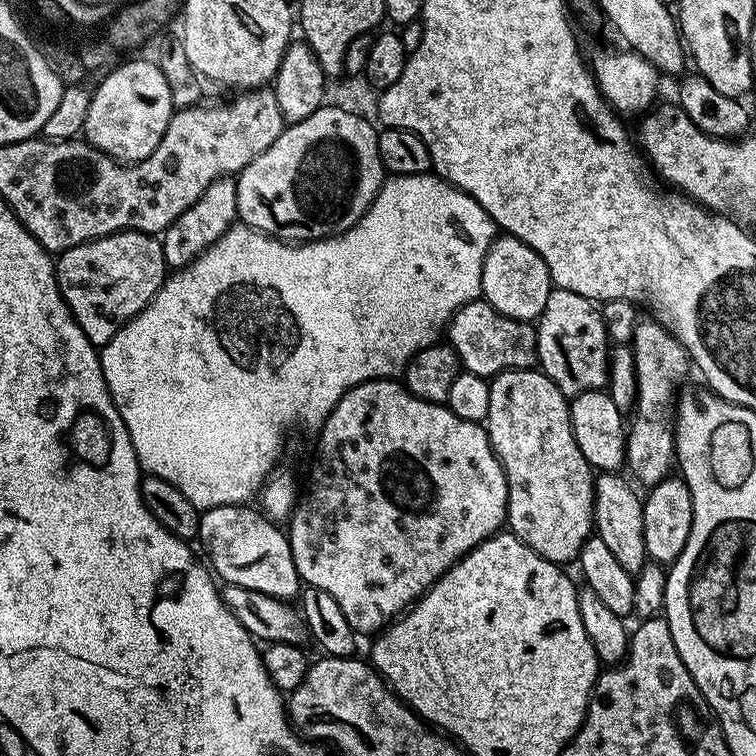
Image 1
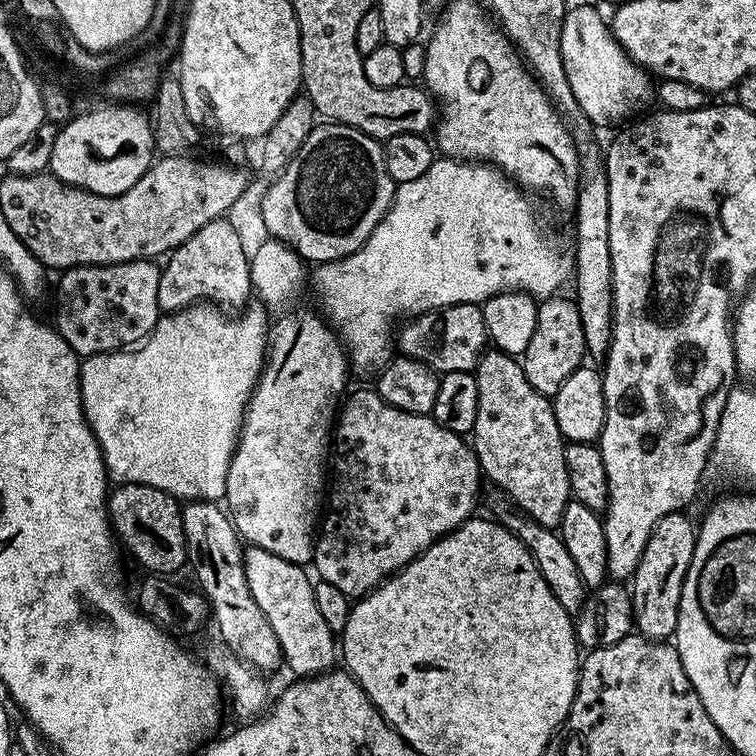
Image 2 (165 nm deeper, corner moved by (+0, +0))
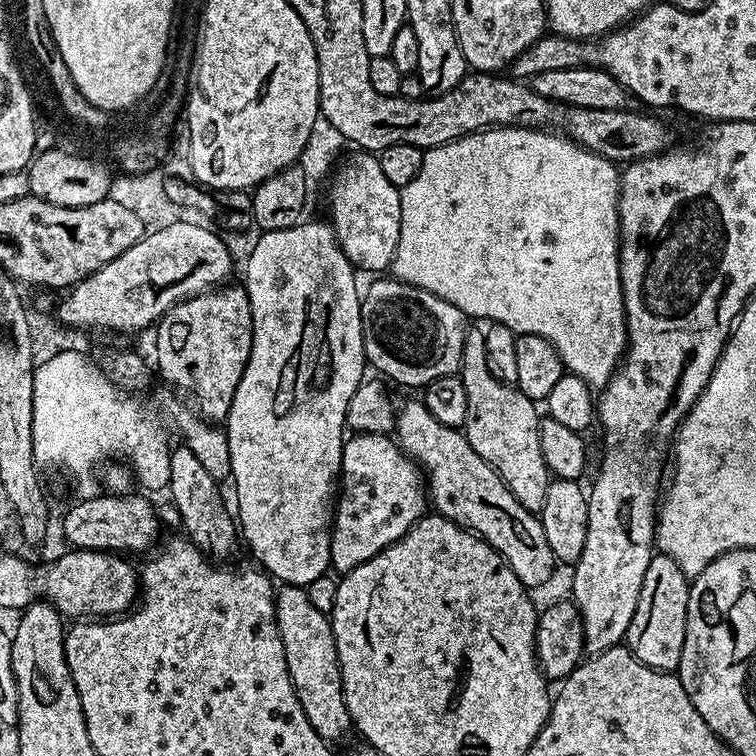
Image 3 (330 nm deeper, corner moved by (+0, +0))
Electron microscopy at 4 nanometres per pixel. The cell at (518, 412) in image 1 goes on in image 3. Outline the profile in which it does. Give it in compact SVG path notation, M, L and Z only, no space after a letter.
M469 327L468 336L464 340L464 353L460 363L459 378L462 386L466 386L466 418L462 425L464 437L470 442L477 454L506 482L506 486L526 506L526 510L537 514L542 510L546 502L546 490L550 483L550 473L546 466L546 458L542 454L542 442L540 441L540 422L542 412L538 409L537 401L526 398L519 388L511 384L503 384L486 366L486 350L484 349L484 332Z

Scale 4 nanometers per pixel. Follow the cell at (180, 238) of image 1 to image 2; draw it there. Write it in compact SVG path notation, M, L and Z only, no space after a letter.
M226 218L206 222L206 226L202 226L202 230L190 234L190 238L186 238L186 242L179 244L173 252L167 253L167 260L168 265L166 263L163 265L158 282L158 306L161 313L180 312L192 304L201 302L211 302L228 310L240 310L240 307L243 309L249 303L249 301L247 302L248 295L250 297L253 295L250 259L242 250L241 239L238 238L237 231Z

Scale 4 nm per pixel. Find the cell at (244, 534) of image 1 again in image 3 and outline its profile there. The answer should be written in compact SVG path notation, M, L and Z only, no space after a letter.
M285 584L275 593L276 625L282 638L284 657L298 702L316 733L326 742L340 740L353 727L352 716L344 705L344 691L340 681L340 663L336 657L336 643L331 619L310 602L307 591L295 584Z

